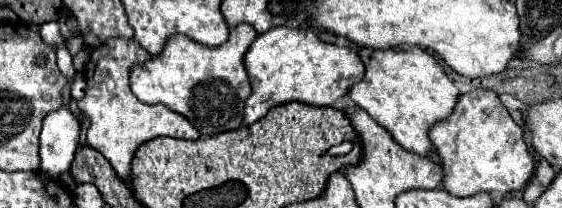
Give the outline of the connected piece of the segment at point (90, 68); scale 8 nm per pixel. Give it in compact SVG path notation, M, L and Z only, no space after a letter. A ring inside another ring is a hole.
M109 38L101 48L91 52L91 58L85 66L85 96L77 102L79 108L91 118L91 128L87 132L87 144L99 150L121 176L121 180L129 182L131 178L131 158L139 144L159 138L199 138L199 132L177 112L171 112L167 106L153 104L147 106L145 102L137 100L129 88L129 68L133 64L141 64L149 58L149 52L141 48L135 38Z

